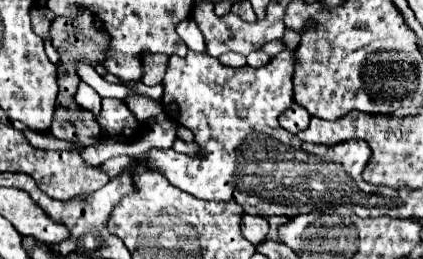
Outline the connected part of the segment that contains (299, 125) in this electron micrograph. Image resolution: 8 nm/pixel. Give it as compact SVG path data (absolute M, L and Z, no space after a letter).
M293 103L293 105L279 117L279 123L281 123L281 127L283 127L285 131L297 135L299 131L305 131L305 129L309 127L309 119L311 119L309 111L307 111L305 107Z

